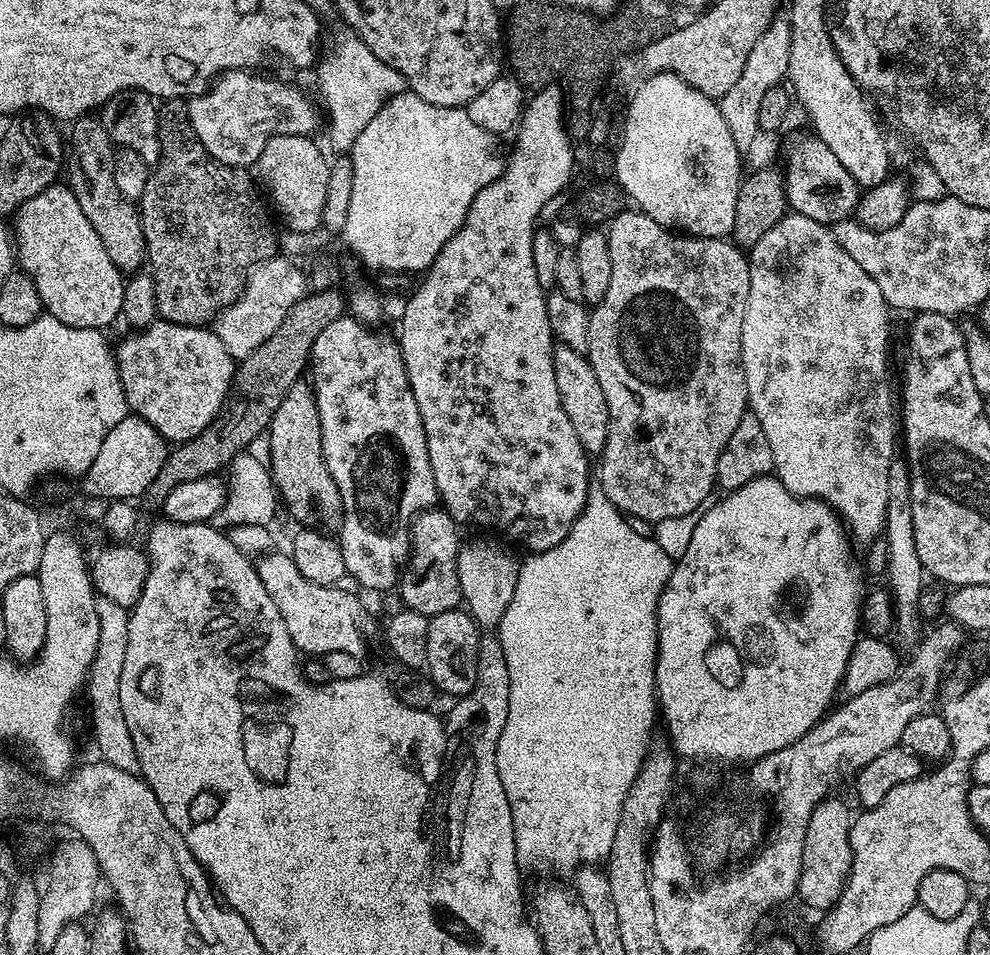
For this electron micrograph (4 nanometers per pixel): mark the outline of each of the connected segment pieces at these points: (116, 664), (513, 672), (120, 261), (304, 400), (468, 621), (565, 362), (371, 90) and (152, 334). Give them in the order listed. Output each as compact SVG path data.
M103 598L96 601L96 639L98 650L94 654L94 662L88 671L88 683L86 685L86 696L88 692L88 712L92 715L92 740L96 743L99 759L105 760L107 764L118 766L118 770L139 773L140 763L138 754L134 750L134 738L130 738L130 730L124 721L122 714L122 698L120 687L122 686L122 662L126 662L126 638L128 637L128 614L129 609L118 606L114 602Z
M599 483L588 485L588 497L582 514L574 522L570 534L545 552L531 553L521 563L518 586L502 622L498 626L500 645L506 654L506 670L510 670L510 710L506 714L506 726L502 726L502 738L498 738L496 761L502 778L502 790L510 802L514 818L514 842L516 859L521 869L545 868L548 872L575 873L581 866L596 866L607 861L610 846L614 846L614 834L618 834L618 818L630 786L638 778L648 745L653 743L652 727L658 724L658 701L656 698L656 611L662 590L672 573L674 560L668 557L658 542L643 537L632 530L628 519L606 498Z
M95 115L79 116L71 121L72 140L70 136L70 155L66 160L66 186L78 198L78 206L82 206L82 214L90 221L90 226L98 230L98 238L102 238L102 246L106 246L106 254L110 254L110 262L118 266L121 273L132 274L143 269L148 251L146 238L140 221L140 209L131 199L123 196L114 180L114 168L118 149L112 143L110 134L106 134L106 126Z
M301 378L290 386L286 398L274 410L274 418L266 431L268 438L267 463L276 491L284 500L300 526L315 526L320 530L332 530L339 525L344 507L338 494L338 486L326 466L322 450L322 418L318 414L318 402L312 385Z
M455 608L449 612L443 612L437 616L431 617L428 621L428 633L426 634L426 665L427 675L431 676L433 684L441 693L444 692L451 698L465 696L467 692L472 692L478 673L480 671L480 638L482 632L475 620L468 615L467 611Z
M557 343L552 350L554 358L554 382L558 382L558 398L562 398L562 410L578 434L578 442L589 457L596 458L603 453L606 438L610 434L610 410L606 406L606 394L598 383L598 374L590 366L587 355L570 346Z
M340 26L333 34L332 45L326 52L327 48L314 68L316 80L320 83L320 96L332 118L332 125L326 130L326 140L356 140L358 134L366 130L370 118L374 118L390 98L405 91L404 79L398 70L372 53L359 33L347 26Z
M155 319L148 327L143 327L133 331L130 335L121 342L120 345L115 345L114 355L116 358L116 369L120 375L122 382L122 390L124 397L128 403L129 413L140 416L150 424L161 435L161 438L173 445L180 445L187 442L198 435L204 428L209 427L214 420L221 415L222 409L225 407L226 401L232 390L232 381L235 378L237 361L232 359L230 350L226 350L226 346L222 346L222 338L218 338L215 330L208 326L197 326L194 324L175 324L169 320Z

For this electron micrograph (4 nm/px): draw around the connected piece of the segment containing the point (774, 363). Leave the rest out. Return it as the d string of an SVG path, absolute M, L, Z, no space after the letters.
M785 214L762 238L748 256L750 270L750 298L746 302L746 318L742 322L742 366L748 387L751 415L762 422L766 439L770 441L770 454L774 454L774 475L788 492L813 500L823 500L844 521L851 539L872 540L885 531L887 518L887 490L892 460L898 456L898 404L892 401L892 384L888 381L888 314L890 307L884 300L878 283L858 266L857 262L838 244L833 229L827 224L814 222L799 214Z

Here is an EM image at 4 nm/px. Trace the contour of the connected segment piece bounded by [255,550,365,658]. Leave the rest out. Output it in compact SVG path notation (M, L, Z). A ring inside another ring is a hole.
M269 550L255 561L256 573L262 578L262 586L266 586L266 594L270 594L274 606L278 606L278 614L282 614L282 622L286 622L286 630L290 630L290 638L301 653L323 658L330 650L343 650L346 654L363 657L364 628L360 625L360 604L352 592L347 592L343 586L319 585L303 576L302 571L292 560L287 551Z

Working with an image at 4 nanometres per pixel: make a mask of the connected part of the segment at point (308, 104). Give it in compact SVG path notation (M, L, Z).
M241 68L223 72L213 80L212 87L187 101L190 126L198 142L206 146L219 164L247 169L255 165L264 143L270 138L276 135L312 136L320 124L320 116L306 93L299 92L292 84L256 75L260 74Z

